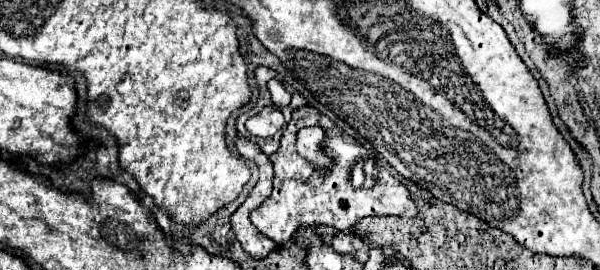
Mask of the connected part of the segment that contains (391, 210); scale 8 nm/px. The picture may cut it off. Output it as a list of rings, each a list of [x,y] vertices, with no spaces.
[[[349,135],[343,141],[343,145],[337,147],[333,171],[323,181],[319,177],[315,177],[315,175],[309,175],[311,169],[309,169],[309,165],[301,157],[297,157],[297,159],[273,159],[273,157],[275,155],[271,155],[273,169],[275,169],[273,191],[251,213],[251,223],[277,245],[285,247],[289,243],[289,239],[293,237],[293,233],[299,227],[307,227],[307,225],[331,225],[337,231],[345,231],[345,229],[351,229],[359,219],[369,217],[369,215],[399,215],[399,217],[415,217],[417,215],[417,207],[415,207],[413,199],[409,197],[407,187],[397,177],[393,177],[389,173],[389,163],[387,161],[379,161],[379,155],[373,155],[365,145],[359,145]]]

